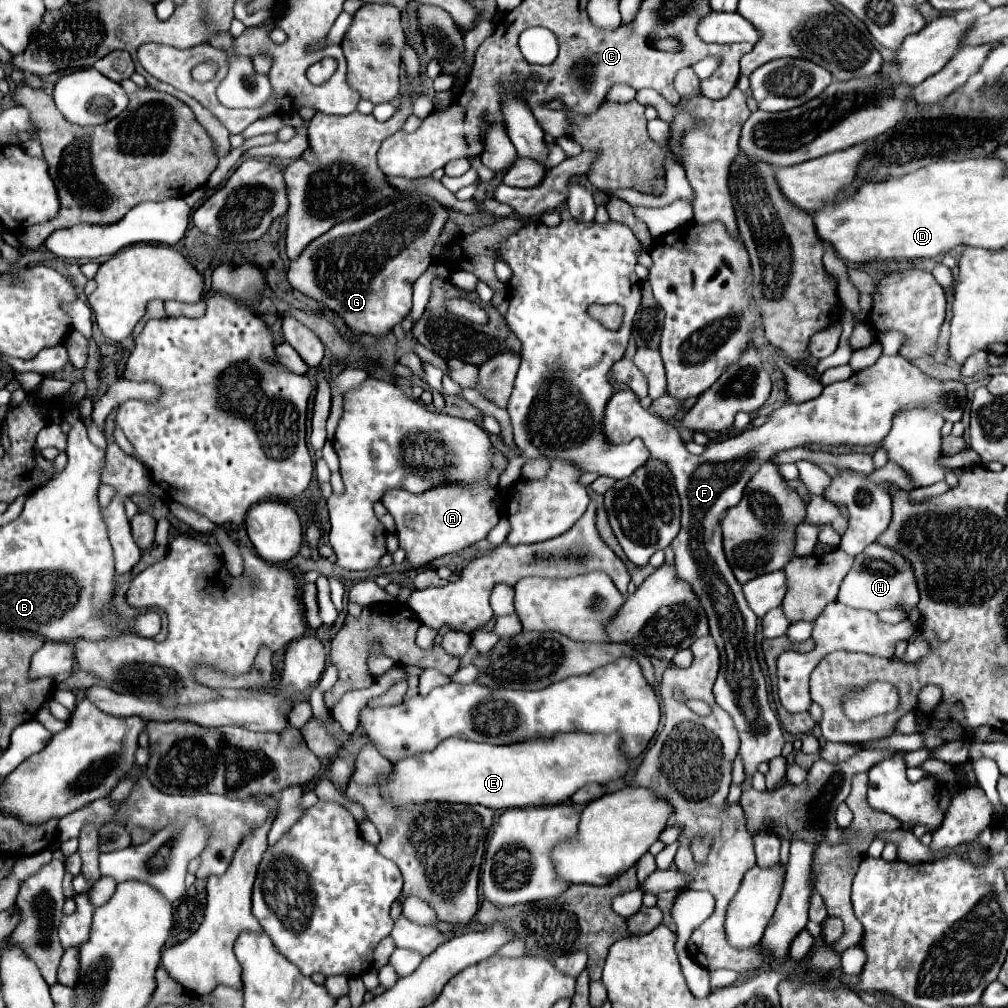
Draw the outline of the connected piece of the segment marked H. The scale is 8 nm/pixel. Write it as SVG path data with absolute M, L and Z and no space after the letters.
M873 543L861 555L855 557L855 563L849 575L843 579L837 599L847 607L865 609L871 613L879 613L883 609L897 609L903 605L917 605L919 589L915 581L915 571L911 563L895 549L881 543Z

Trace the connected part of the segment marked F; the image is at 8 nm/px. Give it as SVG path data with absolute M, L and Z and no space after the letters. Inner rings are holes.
M881 355L877 359L875 365L871 365L869 369L861 371L861 373L853 373L849 379L845 381L837 381L831 383L823 389L823 393L815 399L809 399L805 403L785 403L783 407L775 409L769 413L769 419L761 425L761 427L751 427L745 429L743 433L735 435L735 437L727 437L723 441L713 441L705 447L705 451L701 455L691 455L677 429L665 421L659 419L657 415L651 415L649 411L645 411L639 403L639 399L629 391L617 391L603 413L603 421L601 421L601 431L605 435L605 439L611 445L621 445L621 443L629 443L633 437L641 437L643 443L647 445L647 449L651 451L651 455L659 461L663 461L673 479L675 479L675 489L679 493L681 499L681 531L673 541L673 549L675 549L675 565L677 565L677 573L679 577L683 577L693 589L695 593L699 593L699 599L703 601L703 609L707 611L709 617L709 629L711 629L711 637L715 639L719 653L721 653L721 669L719 669L719 677L715 681L713 693L715 693L715 701L733 717L735 727L739 731L739 739L741 739L741 747L739 747L739 755L743 759L743 767L747 777L751 779L753 773L757 771L757 765L763 761L771 761L773 757L781 755L783 749L783 733L779 727L779 721L769 705L767 699L767 685L765 685L765 675L761 671L759 659L757 659L757 651L755 651L755 631L757 631L757 615L749 609L747 599L741 591L741 583L735 579L725 553L723 553L723 533L721 533L721 519L723 513L737 505L743 497L743 491L749 483L749 479L759 471L759 467L767 461L771 461L773 455L777 455L779 451L787 451L787 449L795 449L795 447L803 447L803 445L821 445L821 447L865 447L865 445L875 445L879 443L891 429L893 417L899 411L905 409L915 409L915 407L929 407L933 409L937 415L941 415L945 421L957 423L963 417L967 405L967 391L965 391L965 383L961 381L939 381L933 379L929 375L925 375L921 369L917 369L913 363L909 363L907 359L895 355L895 357L885 357Z

